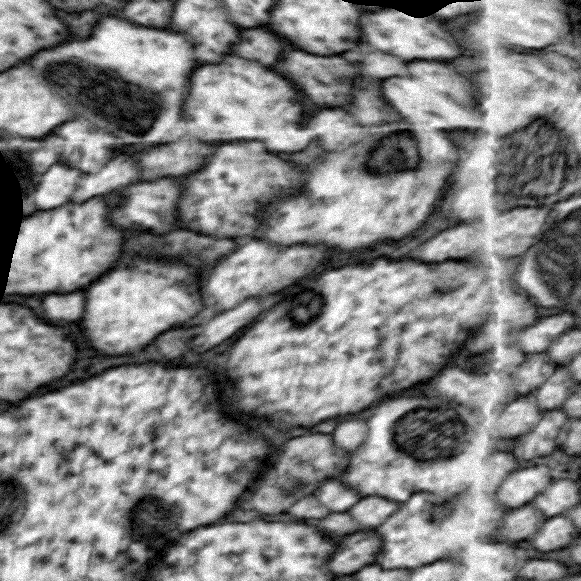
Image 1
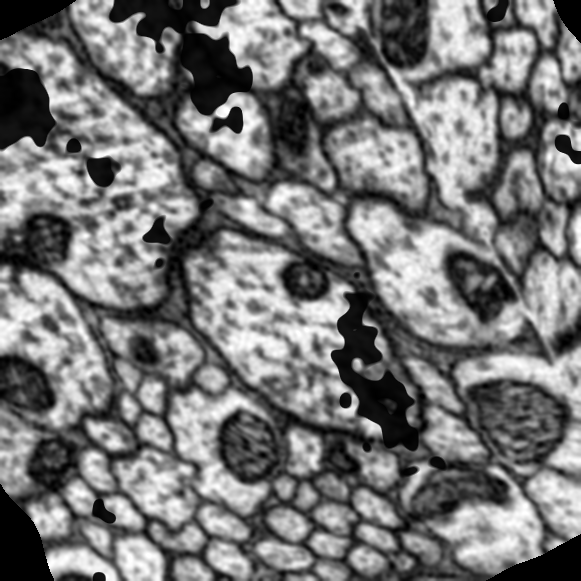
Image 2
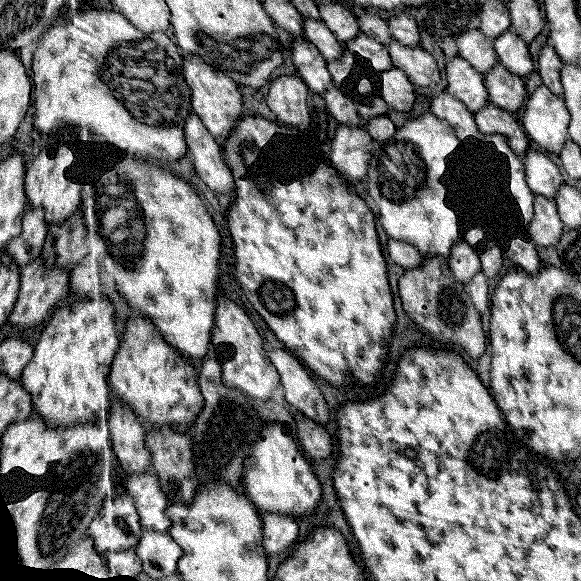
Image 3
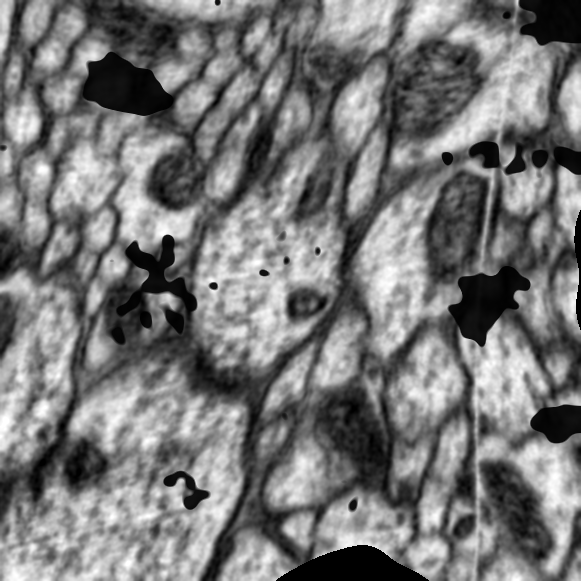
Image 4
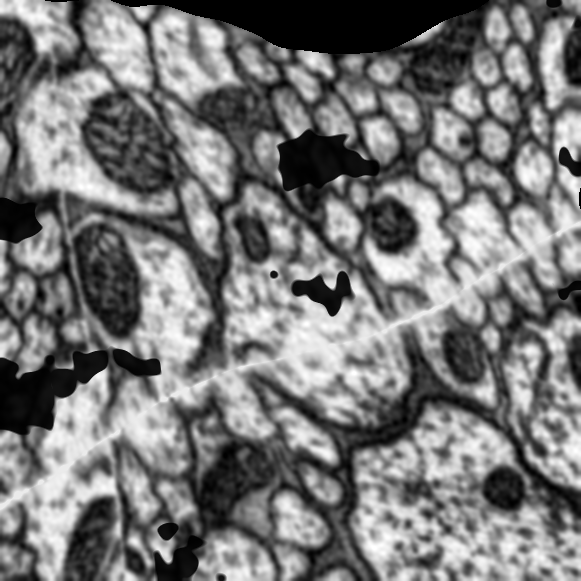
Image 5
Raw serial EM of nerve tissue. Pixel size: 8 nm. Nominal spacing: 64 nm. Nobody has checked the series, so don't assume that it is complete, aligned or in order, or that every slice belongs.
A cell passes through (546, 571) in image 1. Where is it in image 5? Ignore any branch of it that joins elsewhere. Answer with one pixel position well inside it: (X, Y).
(539, 120)

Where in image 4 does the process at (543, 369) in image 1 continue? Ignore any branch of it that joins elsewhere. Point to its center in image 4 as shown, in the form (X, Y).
(244, 86)

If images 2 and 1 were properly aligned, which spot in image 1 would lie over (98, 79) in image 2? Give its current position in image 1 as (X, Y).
(28, 402)

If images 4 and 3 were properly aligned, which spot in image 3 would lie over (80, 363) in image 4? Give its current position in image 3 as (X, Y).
(487, 360)

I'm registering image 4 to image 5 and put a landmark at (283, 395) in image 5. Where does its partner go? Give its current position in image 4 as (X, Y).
(301, 349)

